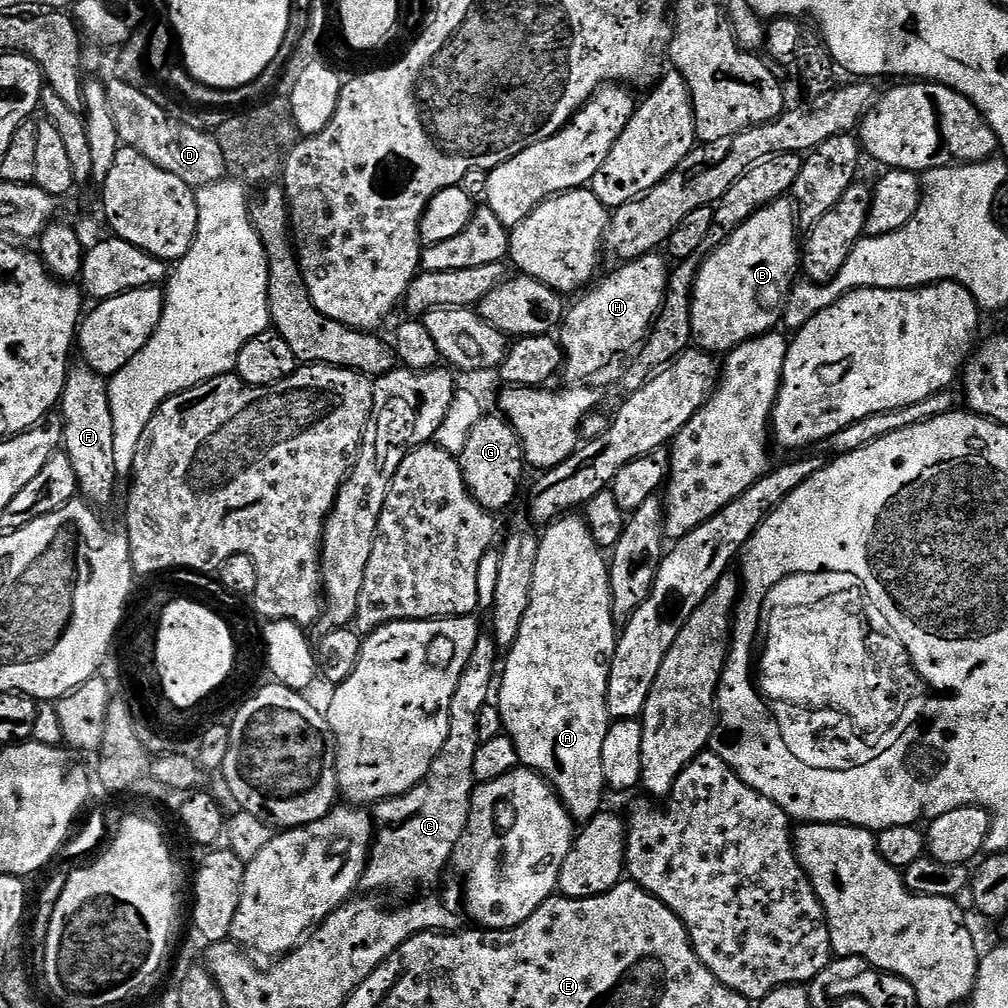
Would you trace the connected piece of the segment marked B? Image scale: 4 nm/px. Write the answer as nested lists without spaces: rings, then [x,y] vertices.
[[[788,198],[775,200],[767,208],[754,213],[746,223],[738,226],[738,230],[734,230],[734,234],[729,240],[725,240],[723,244],[713,247],[711,251],[708,261],[705,259],[701,263],[700,270],[696,273],[696,285],[692,288],[692,339],[703,351],[709,354],[727,354],[742,342],[761,336],[764,332],[773,331],[781,323],[784,315],[784,306],[788,303],[788,294],[791,292],[794,283],[792,275],[798,272],[802,264],[802,232],[798,227],[798,209],[795,203]]]

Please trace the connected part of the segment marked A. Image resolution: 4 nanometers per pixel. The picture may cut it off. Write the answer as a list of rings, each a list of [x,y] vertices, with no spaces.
[[[565,514],[543,529],[538,563],[534,565],[534,586],[530,586],[530,606],[526,609],[526,618],[522,618],[514,646],[507,649],[498,680],[500,717],[504,732],[518,750],[520,764],[539,772],[556,789],[560,801],[576,822],[587,822],[601,811],[603,804],[600,803],[606,793],[602,742],[606,742],[610,723],[608,679],[618,639],[608,565],[583,515]]]

